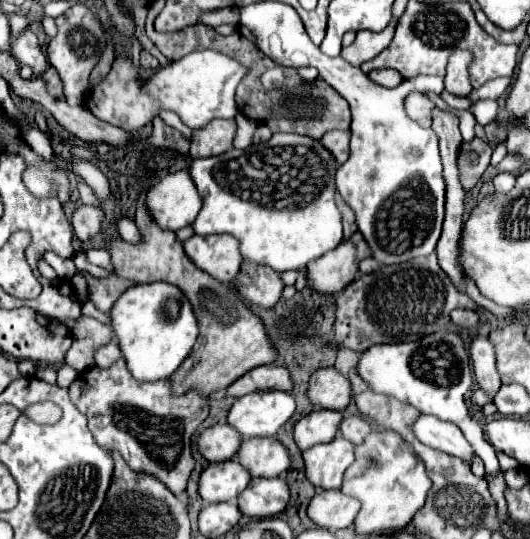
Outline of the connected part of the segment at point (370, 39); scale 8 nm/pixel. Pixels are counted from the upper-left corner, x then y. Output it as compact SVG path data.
M392 16L388 28L384 28L384 32L368 32L368 30L360 30L354 44L348 48L342 48L342 58L348 60L352 66L360 66L366 60L372 60L374 56L378 56L384 48L388 48L388 44L392 42L392 36L396 32L396 16Z

